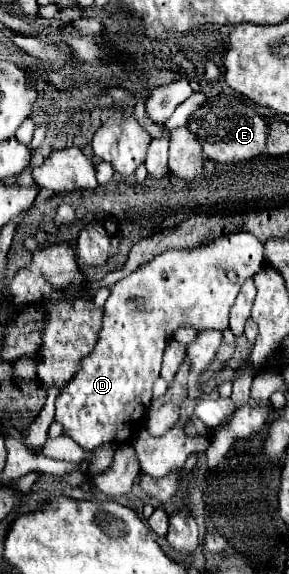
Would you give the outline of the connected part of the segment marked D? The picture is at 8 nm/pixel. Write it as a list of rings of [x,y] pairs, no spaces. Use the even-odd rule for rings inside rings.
[[[239,231],[215,239],[205,247],[169,249],[143,263],[125,279],[117,281],[111,287],[111,295],[105,303],[103,327],[91,355],[81,359],[79,371],[61,389],[55,401],[55,421],[63,425],[65,435],[69,435],[83,449],[93,450],[114,441],[115,437],[121,435],[121,431],[131,433],[137,431],[139,425],[143,427],[143,419],[151,405],[151,387],[159,379],[161,359],[167,343],[173,339],[173,333],[187,325],[195,329],[227,329],[229,309],[235,301],[235,295],[241,291],[245,279],[251,279],[263,269],[263,263],[263,243],[255,235]]]

